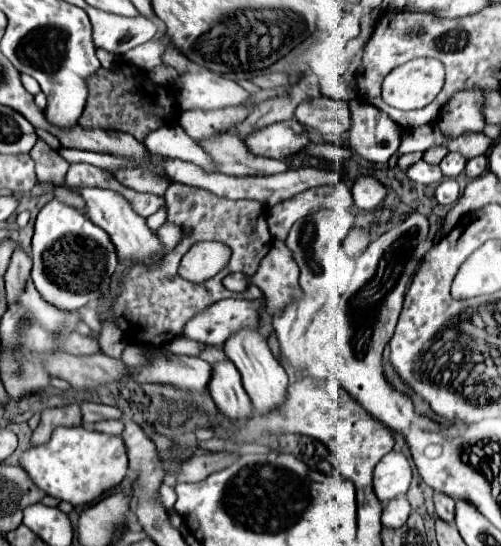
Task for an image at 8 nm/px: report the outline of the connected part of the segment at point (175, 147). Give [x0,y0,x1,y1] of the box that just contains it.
[143,124,213,172]

